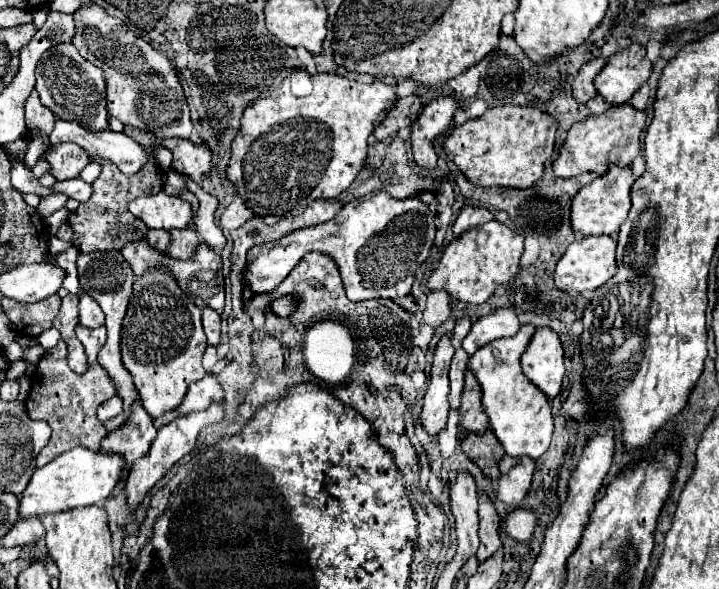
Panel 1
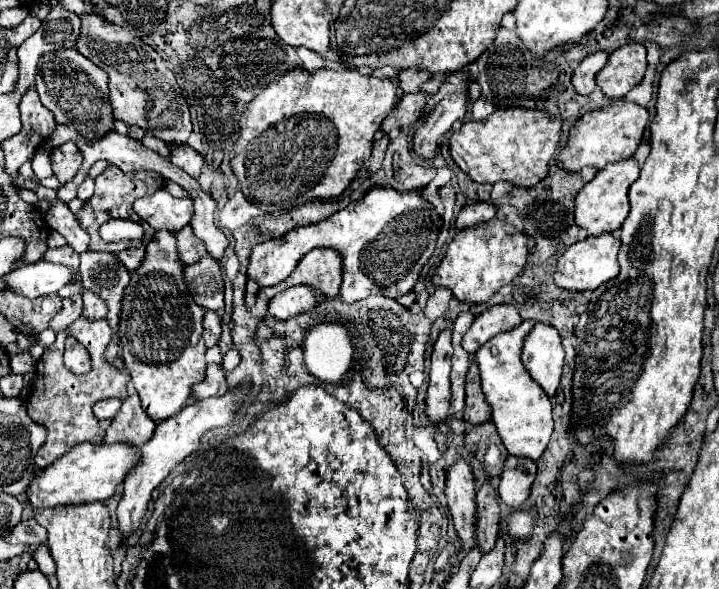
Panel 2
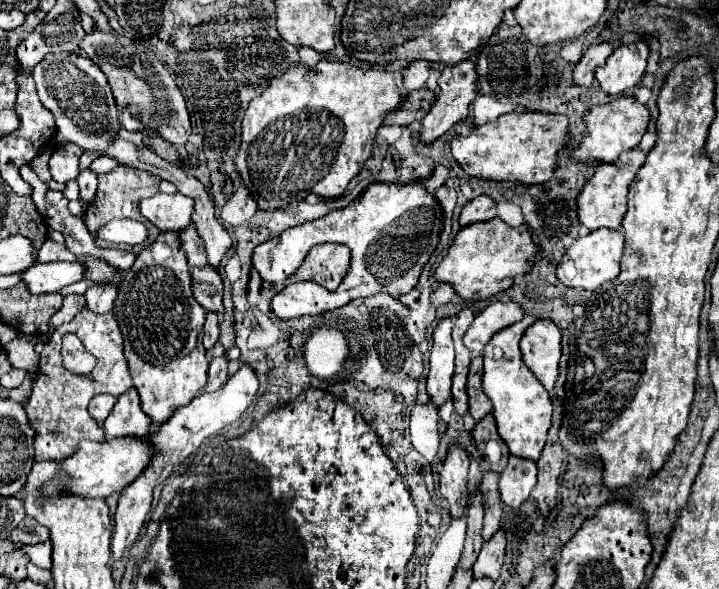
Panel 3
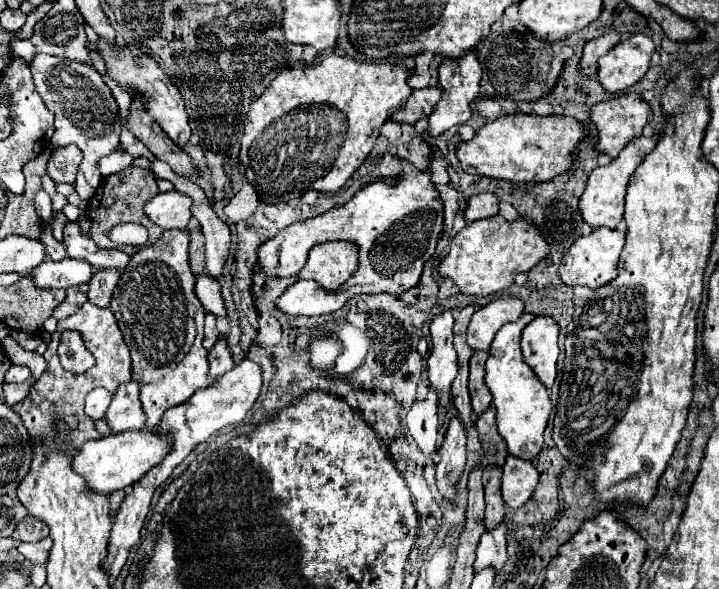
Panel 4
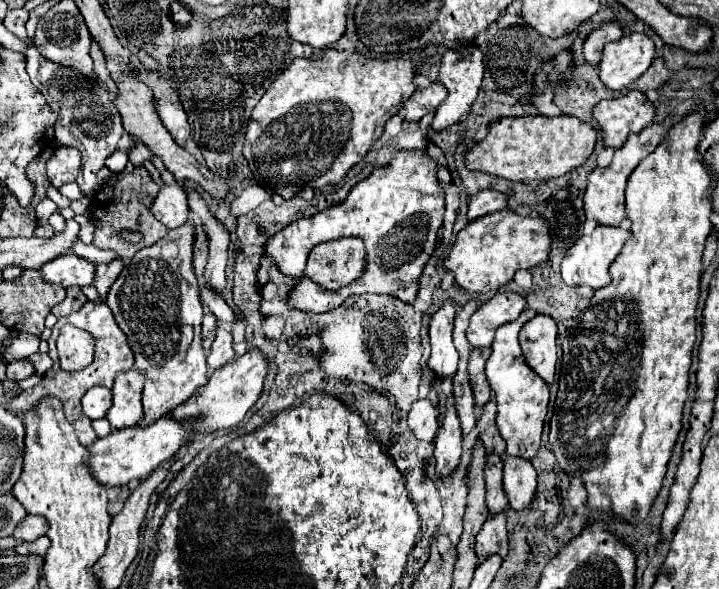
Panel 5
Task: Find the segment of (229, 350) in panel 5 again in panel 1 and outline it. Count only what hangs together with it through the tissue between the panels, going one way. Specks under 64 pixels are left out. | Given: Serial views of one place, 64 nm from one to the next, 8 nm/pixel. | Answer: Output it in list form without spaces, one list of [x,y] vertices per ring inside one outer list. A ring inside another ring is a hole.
[[[206,374],[202,380],[192,382],[188,396],[184,398],[184,406],[178,408],[180,414],[188,414],[192,410],[204,410],[212,402],[220,402],[224,398],[222,384],[218,382],[218,376]]]

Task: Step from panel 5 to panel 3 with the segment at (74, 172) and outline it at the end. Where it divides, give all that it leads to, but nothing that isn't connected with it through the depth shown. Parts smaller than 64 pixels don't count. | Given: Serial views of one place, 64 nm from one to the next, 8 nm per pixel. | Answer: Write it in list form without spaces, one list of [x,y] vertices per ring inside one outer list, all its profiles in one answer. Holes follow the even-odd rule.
[[[64,144],[64,146],[58,146],[50,158],[50,174],[56,182],[70,182],[70,180],[76,180],[80,168],[78,168],[78,162],[80,162],[80,156],[82,156],[82,150],[76,146],[76,144]]]

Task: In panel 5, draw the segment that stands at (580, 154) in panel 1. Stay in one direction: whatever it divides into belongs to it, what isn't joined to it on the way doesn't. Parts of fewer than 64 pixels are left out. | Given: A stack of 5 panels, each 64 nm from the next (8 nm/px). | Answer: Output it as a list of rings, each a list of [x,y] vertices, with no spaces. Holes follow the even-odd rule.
[[[630,90],[620,98],[598,102],[592,110],[592,116],[602,128],[604,144],[620,148],[630,132],[640,132],[642,128],[652,124],[656,108],[644,96],[644,92]]]

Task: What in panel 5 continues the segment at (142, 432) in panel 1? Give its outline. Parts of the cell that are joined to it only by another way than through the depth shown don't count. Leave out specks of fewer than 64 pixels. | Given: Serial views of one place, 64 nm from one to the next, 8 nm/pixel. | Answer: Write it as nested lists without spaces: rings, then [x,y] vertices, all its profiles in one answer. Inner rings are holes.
[[[138,368],[116,374],[112,386],[114,402],[106,414],[112,428],[128,428],[140,422],[142,386],[144,386],[144,372],[140,372]]]

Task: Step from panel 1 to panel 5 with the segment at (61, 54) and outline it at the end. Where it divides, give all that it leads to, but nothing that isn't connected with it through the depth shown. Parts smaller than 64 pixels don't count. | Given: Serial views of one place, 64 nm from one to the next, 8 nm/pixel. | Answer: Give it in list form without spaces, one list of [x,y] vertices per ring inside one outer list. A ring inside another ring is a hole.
[[[16,8],[8,10],[8,16],[4,18],[4,26],[16,34],[22,42],[28,44],[26,48],[26,72],[32,80],[32,84],[44,94],[46,102],[50,104],[52,110],[58,110],[58,120],[56,120],[56,142],[62,142],[64,146],[74,146],[80,150],[82,156],[81,169],[76,178],[82,190],[92,190],[96,188],[96,172],[104,166],[104,160],[118,148],[118,140],[124,134],[120,114],[116,112],[110,94],[98,86],[92,84],[90,80],[84,80],[80,74],[72,72],[70,68],[64,68],[60,64],[52,64],[46,60],[32,40],[26,33],[26,20],[28,20],[28,10],[26,8]]]

